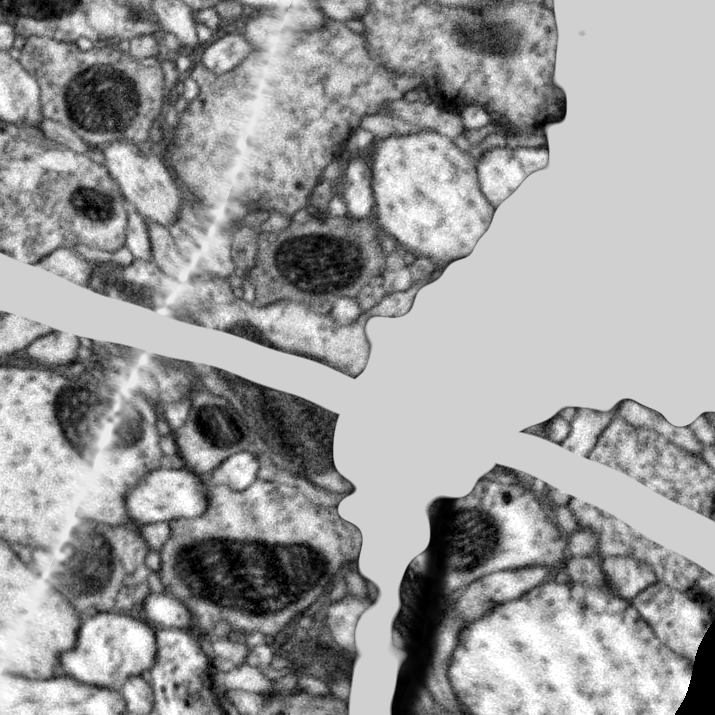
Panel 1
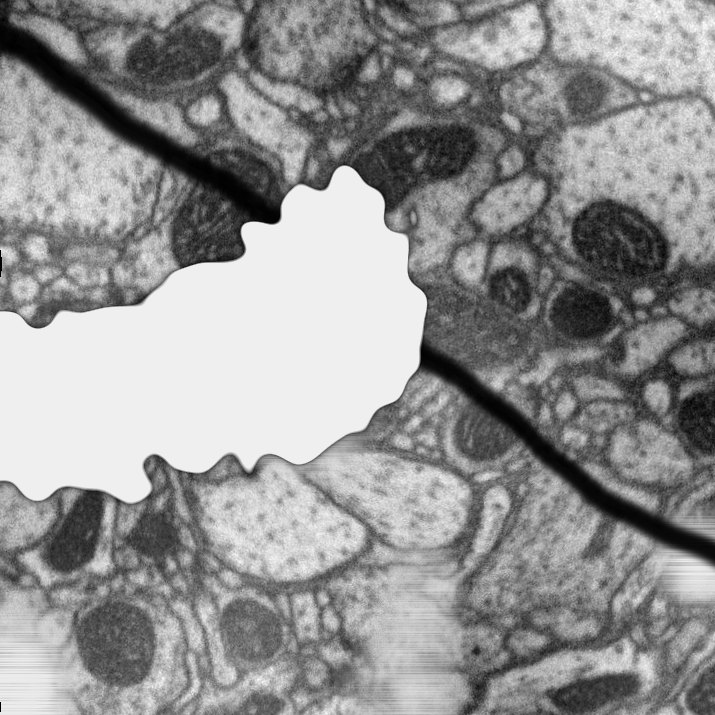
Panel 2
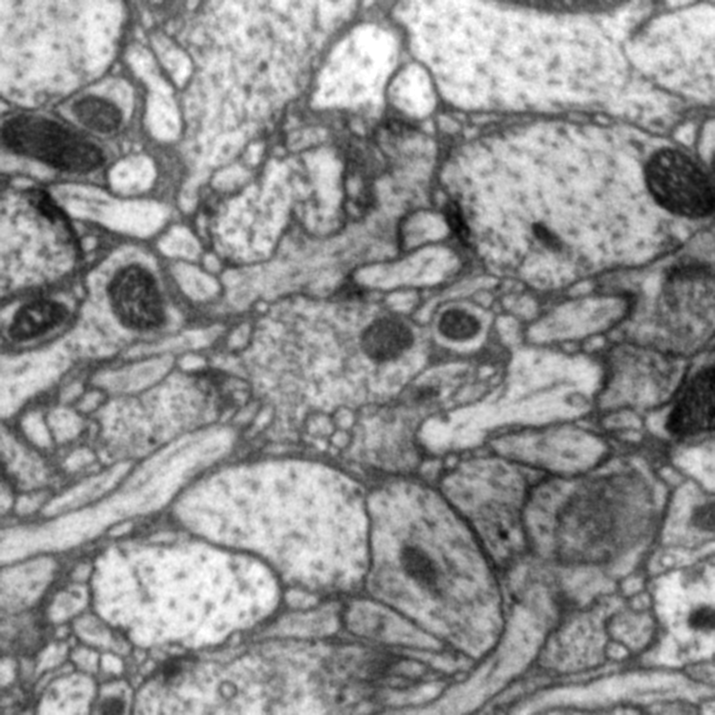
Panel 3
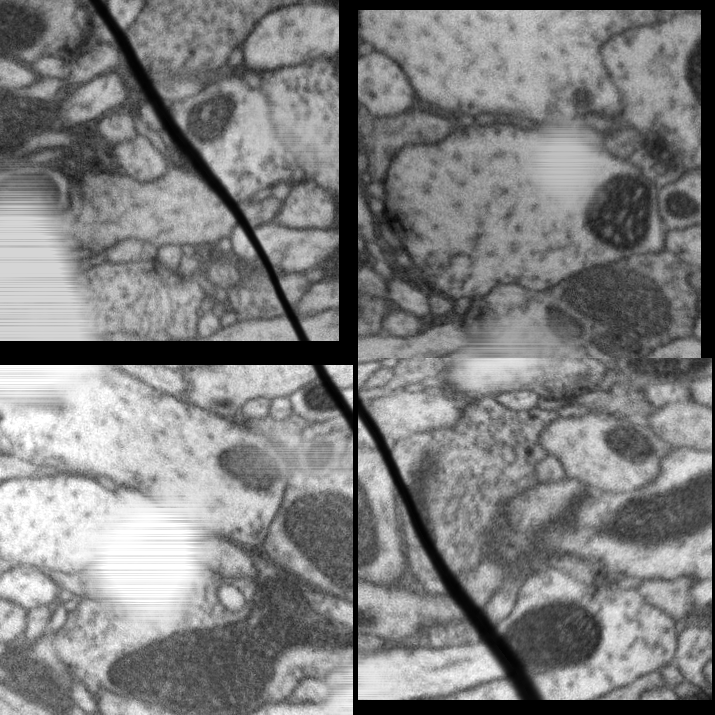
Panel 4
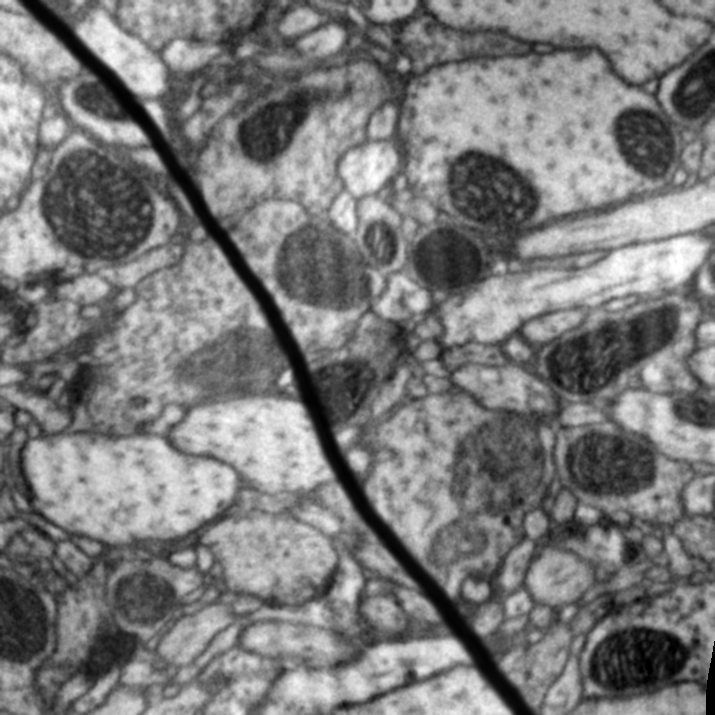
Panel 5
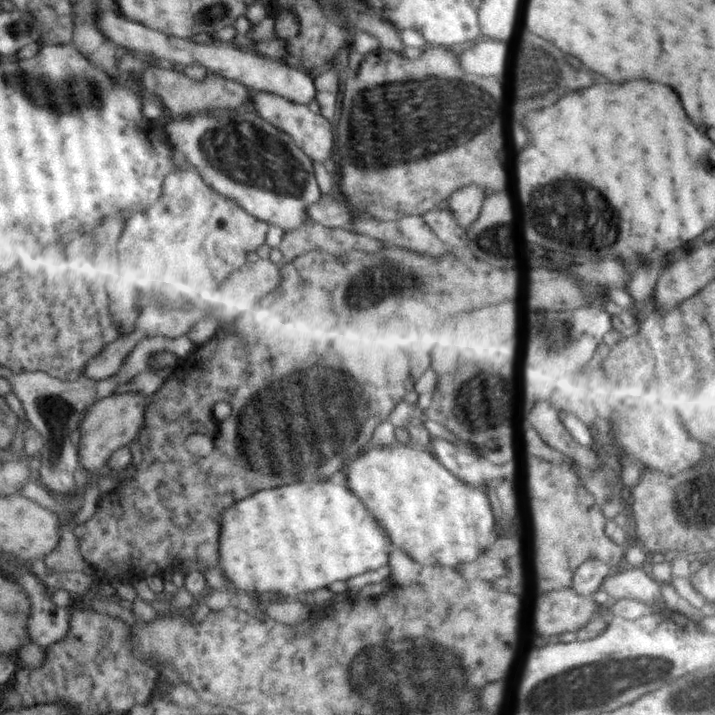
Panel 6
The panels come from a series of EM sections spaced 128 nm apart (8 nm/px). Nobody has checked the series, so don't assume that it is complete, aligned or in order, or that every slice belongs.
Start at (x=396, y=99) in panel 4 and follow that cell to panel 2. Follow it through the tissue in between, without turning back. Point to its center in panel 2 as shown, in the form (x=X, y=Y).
(x=513, y=37)

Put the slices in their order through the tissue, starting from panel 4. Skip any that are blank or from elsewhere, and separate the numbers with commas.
4, 3, 5, 2, 1, 6

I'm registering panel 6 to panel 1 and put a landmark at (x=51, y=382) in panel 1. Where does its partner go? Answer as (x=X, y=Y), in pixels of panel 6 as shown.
(x=616, y=243)

